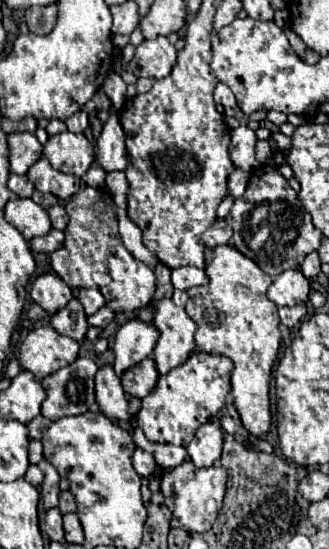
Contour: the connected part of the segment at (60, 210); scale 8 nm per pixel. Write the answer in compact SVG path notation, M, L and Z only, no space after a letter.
M55 204L55 206L51 206L47 212L49 212L49 218L51 218L51 224L53 224L53 228L57 228L57 230L63 230L63 228L67 226L67 212L65 212L65 208L63 208L61 204Z

